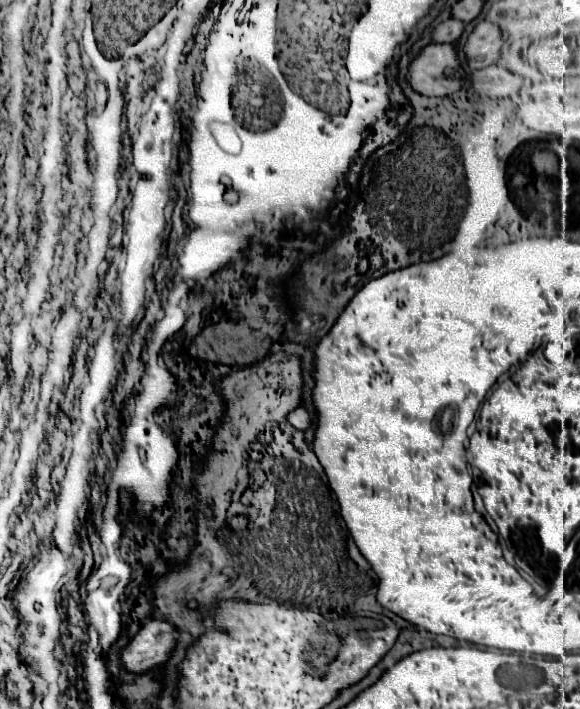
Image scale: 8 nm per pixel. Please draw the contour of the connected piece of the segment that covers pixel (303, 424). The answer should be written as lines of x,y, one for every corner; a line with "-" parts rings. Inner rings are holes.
297,408
297,412
293,412
293,414
289,416
289,420
291,420
291,424
293,424
295,428
301,428
301,430
307,430
307,428
313,424
313,416
311,416
309,410
305,410
305,408

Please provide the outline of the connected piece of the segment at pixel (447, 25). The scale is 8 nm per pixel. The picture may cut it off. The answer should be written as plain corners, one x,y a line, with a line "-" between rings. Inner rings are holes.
451,18
447,22
441,22
435,28
433,38
435,38
435,42
457,42
463,32
465,32
465,22
457,20
457,18

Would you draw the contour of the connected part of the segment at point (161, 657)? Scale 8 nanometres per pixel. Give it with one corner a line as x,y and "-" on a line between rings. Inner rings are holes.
167,620
147,622
139,634
121,652
121,660
131,672
145,672
151,666
163,664
177,648
177,628

